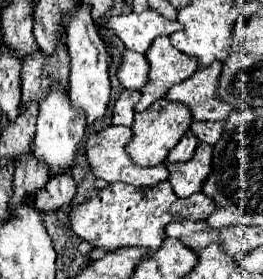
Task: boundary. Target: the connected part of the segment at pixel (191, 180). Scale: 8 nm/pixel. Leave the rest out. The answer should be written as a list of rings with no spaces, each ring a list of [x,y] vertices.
[[[200,144],[188,162],[178,162],[178,164],[168,164],[170,166],[170,184],[172,190],[178,198],[188,198],[194,192],[200,192],[204,180],[208,178],[212,170],[212,146]]]

